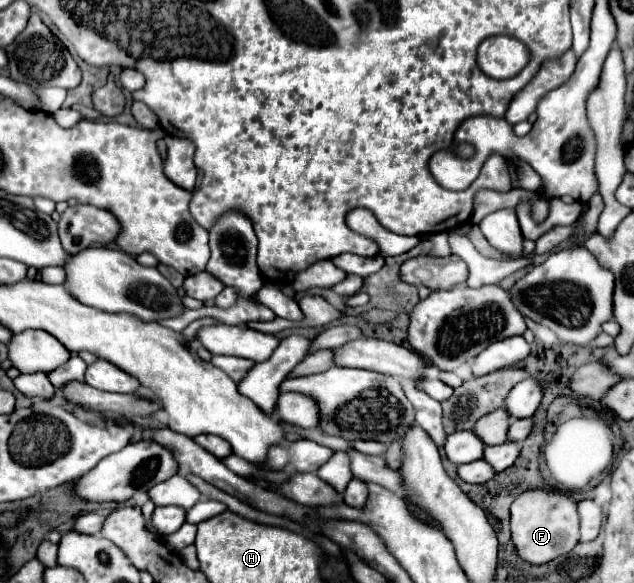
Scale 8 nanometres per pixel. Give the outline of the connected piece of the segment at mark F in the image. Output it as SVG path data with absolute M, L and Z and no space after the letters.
M527 490L511 504L511 540L521 560L531 566L547 564L567 554L579 540L579 518L573 498L561 492Z

